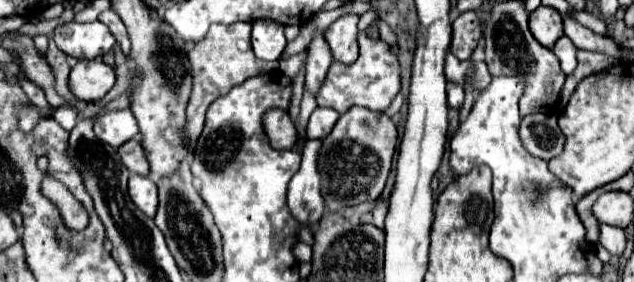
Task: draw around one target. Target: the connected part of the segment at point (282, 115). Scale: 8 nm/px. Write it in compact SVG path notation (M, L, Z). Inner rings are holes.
M281 108L267 110L263 114L263 128L265 128L267 138L269 138L273 148L285 150L285 148L295 146L297 130L295 130L295 124L285 110L281 110Z

